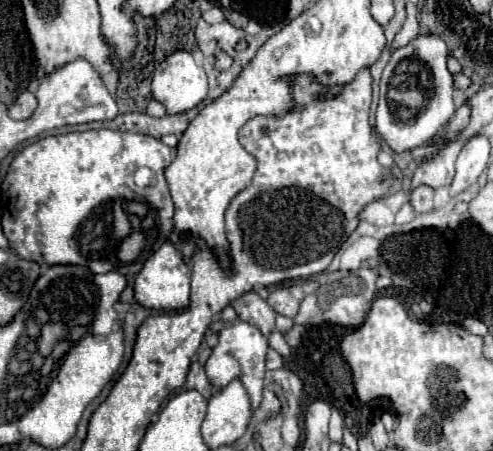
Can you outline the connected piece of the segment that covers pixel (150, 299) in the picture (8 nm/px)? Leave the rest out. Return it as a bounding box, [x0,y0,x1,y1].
[135,242,191,310]

